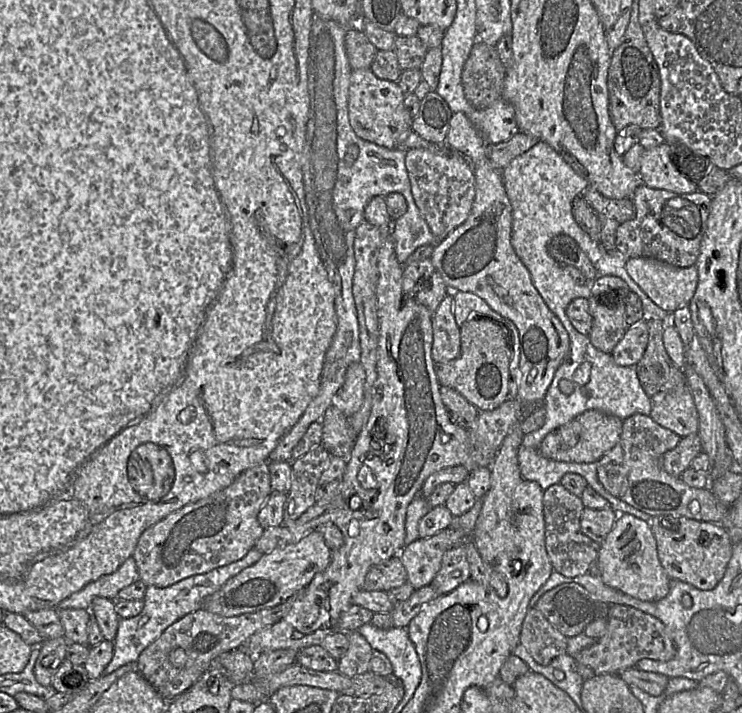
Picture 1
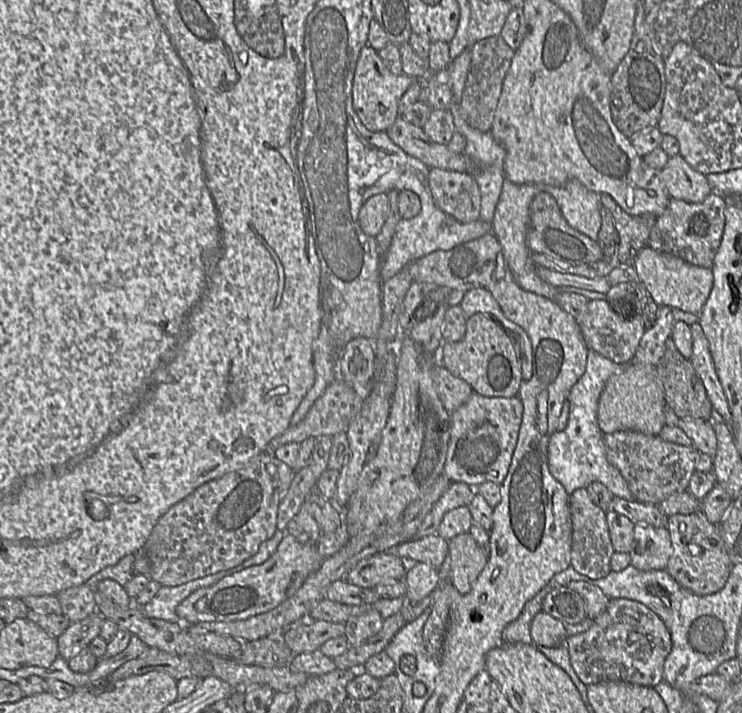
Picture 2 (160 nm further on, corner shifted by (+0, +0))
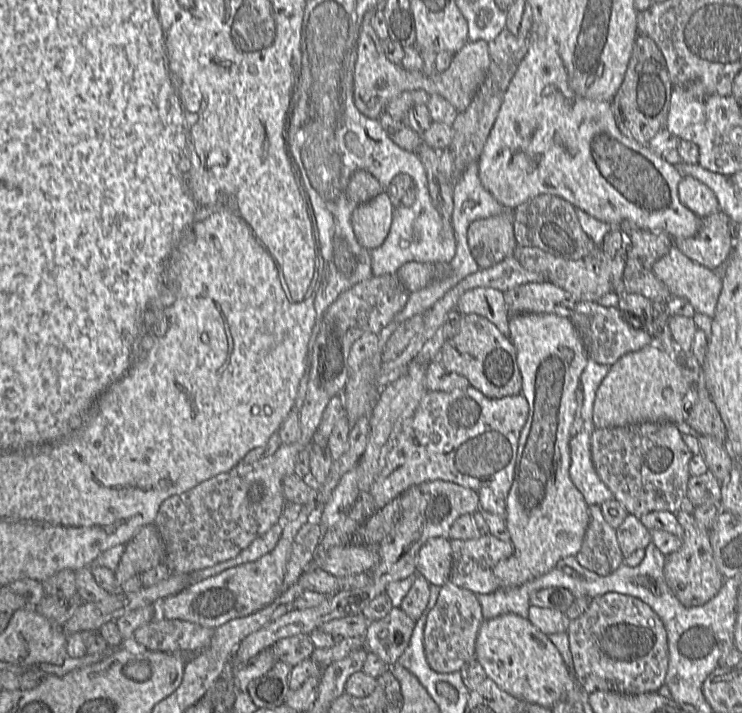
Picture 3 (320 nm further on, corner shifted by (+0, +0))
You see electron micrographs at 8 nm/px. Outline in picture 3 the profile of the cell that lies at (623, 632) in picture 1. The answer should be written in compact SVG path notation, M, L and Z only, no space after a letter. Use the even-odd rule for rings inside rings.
M616 592L594 597L583 614L569 621L567 633L575 676L587 693L641 694L657 692L664 684L667 632L658 615L642 600Z

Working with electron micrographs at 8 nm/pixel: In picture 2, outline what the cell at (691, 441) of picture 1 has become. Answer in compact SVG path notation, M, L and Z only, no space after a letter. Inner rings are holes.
M638 431L603 434L608 461L621 473L635 500L658 506L672 494L688 490L700 452Z

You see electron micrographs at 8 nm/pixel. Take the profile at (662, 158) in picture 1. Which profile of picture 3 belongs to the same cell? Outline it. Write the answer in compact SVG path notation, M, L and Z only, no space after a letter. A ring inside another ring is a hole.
M683 176L678 184L678 195L681 203L700 218L720 209L712 189L693 176Z

